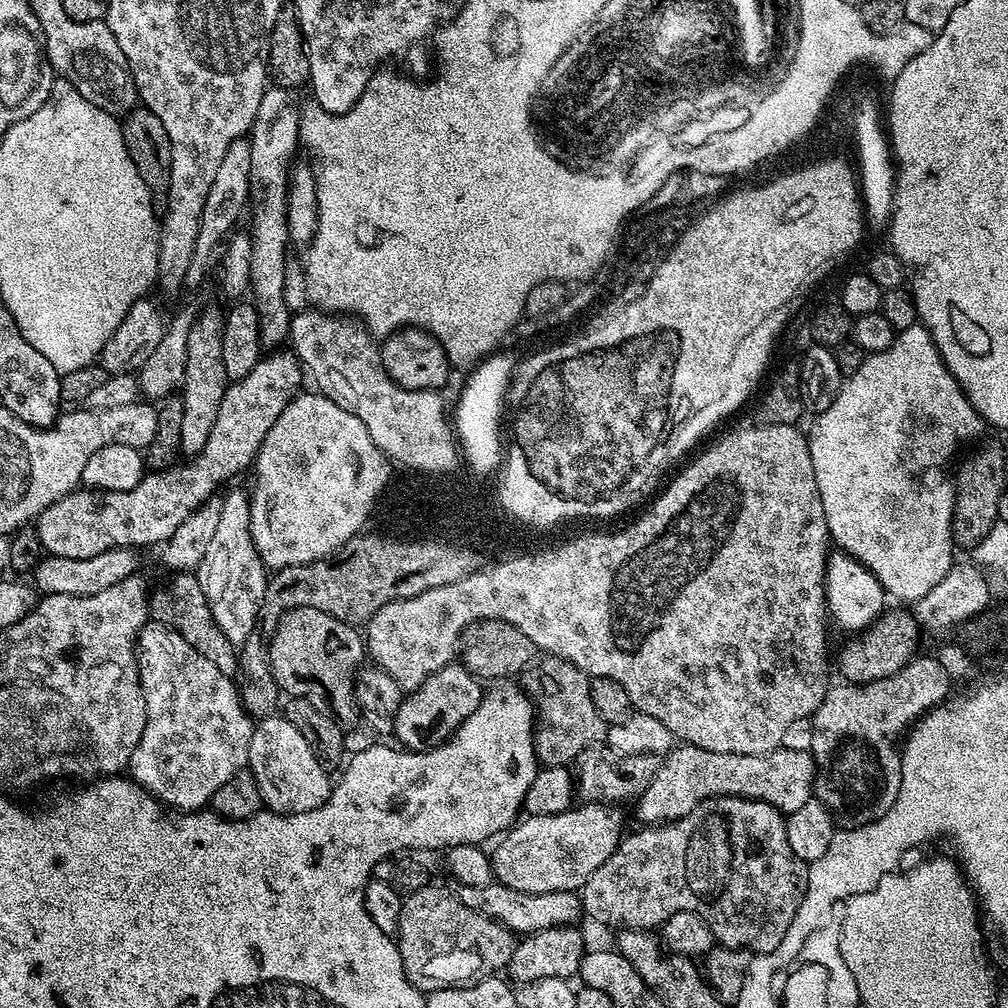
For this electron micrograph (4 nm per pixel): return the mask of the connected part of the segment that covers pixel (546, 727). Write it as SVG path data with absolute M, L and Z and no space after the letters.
M547 654L541 655L535 666L536 680L526 684L526 691L534 705L536 759L544 766L571 765L579 760L582 750L607 737L608 725L590 698L592 682L585 672L562 658Z

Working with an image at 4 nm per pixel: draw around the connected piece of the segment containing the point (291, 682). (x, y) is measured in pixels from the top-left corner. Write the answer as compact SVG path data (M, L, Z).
M314 606L292 608L281 618L276 629L268 640L268 669L272 671L272 679L280 687L281 693L289 697L306 698L314 710L322 710L327 716L336 719L337 724L348 726L353 723L352 715L357 715L354 681L358 669L366 656L366 644L355 627L344 624L338 618L318 610Z

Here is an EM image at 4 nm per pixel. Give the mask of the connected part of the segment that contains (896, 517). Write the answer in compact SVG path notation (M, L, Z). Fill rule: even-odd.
M913 322L909 328L901 327L896 333L896 340L890 347L881 352L874 352L865 355L862 366L854 370L852 376L847 377L841 383L840 391L836 393L834 402L824 412L815 417L812 429L807 429L808 453L810 462L813 463L814 478L818 482L818 494L822 498L822 510L826 510L826 522L828 523L828 535L831 543L841 552L847 552L849 556L874 574L878 582L883 586L885 593L892 596L896 602L909 600L915 602L922 599L946 574L952 569L954 557L952 548L954 541L952 538L952 515L956 505L956 485L950 472L943 468L943 464L963 446L967 440L972 440L980 431L986 428L985 422L974 410L974 406L966 398L966 394L960 388L959 382L950 374L950 370L944 365L944 359L940 357L940 352L936 344L930 338L930 334L924 329L923 324Z

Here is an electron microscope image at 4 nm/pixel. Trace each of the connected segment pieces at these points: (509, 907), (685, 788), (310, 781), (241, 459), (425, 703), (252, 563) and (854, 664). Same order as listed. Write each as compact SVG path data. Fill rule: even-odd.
M494 882L489 888L461 887L458 895L463 904L470 906L470 910L490 918L509 932L519 934L521 937L529 936L532 932L575 925L576 919L581 919L582 916L582 900L576 892L530 894Z
M681 743L661 759L658 774L654 774L638 798L636 812L640 815L641 825L655 826L681 820L711 796L745 796L748 800L761 800L779 812L790 814L794 810L802 810L802 806L813 799L817 773L816 760L811 751L790 750L781 746L773 752L751 756L722 754Z
M283 714L265 716L255 725L246 768L261 792L263 807L270 812L281 812L284 816L309 812L322 806L332 793L333 781L324 773L325 765L310 750L310 742Z
M272 350L267 353L258 363L254 366L254 370L250 370L250 374L246 374L246 378L241 380L233 380L228 385L226 394L222 394L222 406L218 406L218 418L214 418L214 426L210 429L210 436L206 438L206 444L202 446L202 450L195 453L191 458L183 464L177 462L171 468L163 470L152 470L141 478L138 486L134 486L134 490L129 492L97 492L95 490L73 490L68 492L62 498L58 498L50 506L46 506L46 510L42 510L40 515L34 521L34 529L37 538L40 539L40 544L43 551L48 556L57 556L58 558L94 558L94 554L102 554L111 548L134 548L141 549L142 544L157 544L163 545L170 538L170 534L174 534L174 530L178 530L178 526L182 526L182 522L186 522L186 518L190 518L190 514L194 510L198 510L198 506L202 506L209 497L215 495L220 489L222 484L227 480L235 478L239 472L244 472L253 467L256 462L256 456L260 453L262 442L266 438L266 434L270 434L270 426L274 426L274 422L278 422L278 414L282 414L282 410L286 410L286 406L292 401L293 398L301 391L300 385L300 372L302 376L302 365L295 355L288 350Z
M460 662L447 664L442 670L430 674L422 686L411 689L401 699L392 723L394 736L410 752L428 752L437 748L456 733L458 726L462 726L462 722L466 722L474 710L478 710L482 695L480 685L481 681Z
M247 491L232 492L223 497L222 514L218 517L214 538L210 538L210 546L206 546L206 558L202 558L199 568L194 572L202 594L206 594L206 602L210 606L210 614L214 614L218 630L222 630L233 646L243 646L249 634L256 631L258 606L264 597L269 577L252 541L248 498Z
M896 606L896 609L885 611L869 628L865 628L859 633L844 649L840 652L840 672L845 681L849 684L869 684L875 680L882 678L890 678L894 674L898 674L898 670L902 670L917 655L916 647L920 644L920 632L922 633L922 625L911 611L903 612L903 607Z

